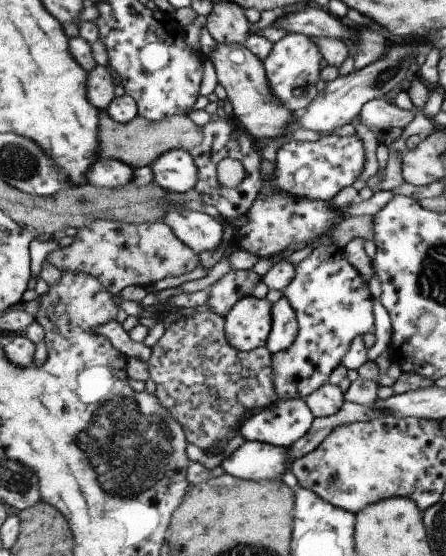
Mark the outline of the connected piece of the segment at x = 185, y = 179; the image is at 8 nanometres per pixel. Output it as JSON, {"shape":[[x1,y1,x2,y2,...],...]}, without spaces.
{"shape":[[175,149,163,155,152,167,157,175,155,182,167,191,187,193,195,189,201,179,197,159,189,150]]}

